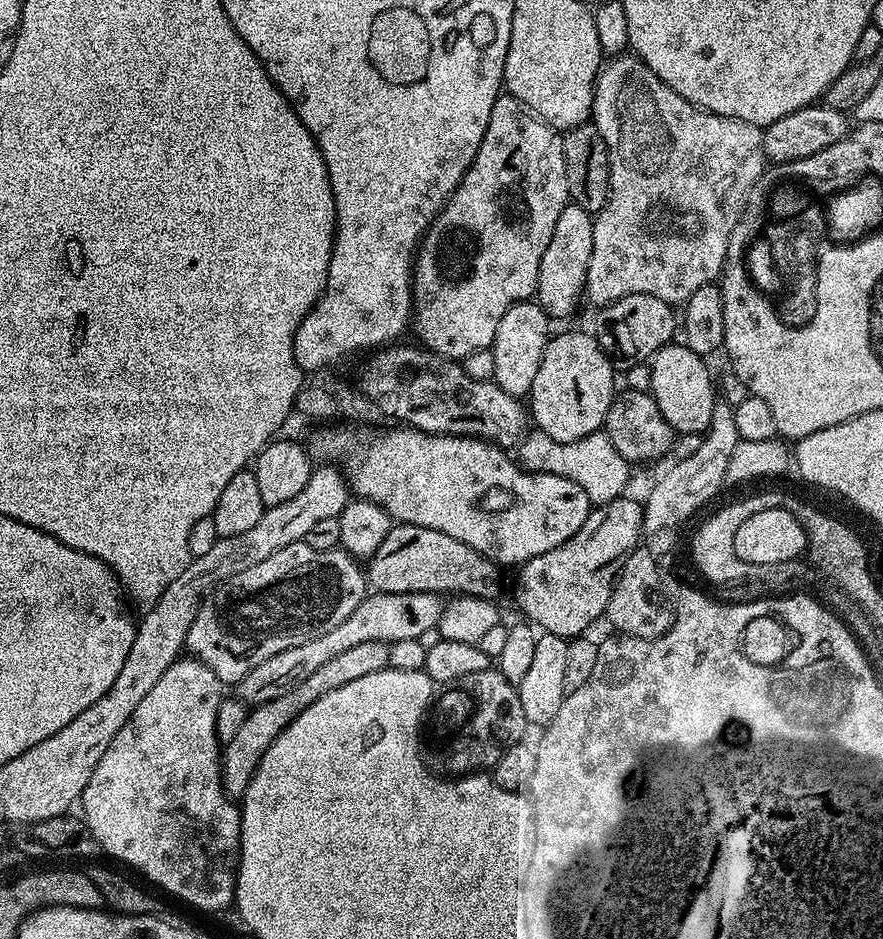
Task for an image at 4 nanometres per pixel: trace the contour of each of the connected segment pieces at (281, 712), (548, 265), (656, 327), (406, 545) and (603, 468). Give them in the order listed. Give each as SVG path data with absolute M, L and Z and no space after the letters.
M362 642L359 646L353 646L350 650L345 650L342 654L335 656L331 662L325 662L310 678L298 682L294 690L286 690L279 698L274 698L270 702L257 704L249 711L246 722L235 732L234 738L230 738L228 744L223 745L220 758L220 777L222 786L226 794L233 798L243 797L244 792L250 786L250 778L254 778L254 770L258 770L258 762L262 762L262 754L270 750L274 738L286 730L322 694L330 694L330 690L338 690L338 686L346 686L357 678L366 678L366 674L378 674L388 667L390 662L389 645L382 642Z
M573 202L568 203L562 214L558 214L558 222L554 225L554 238L550 238L546 254L542 254L534 300L553 321L574 315L580 300L582 304L585 299L586 270L590 266L590 254L594 250L593 219L593 213Z
M630 294L618 298L613 304L603 305L596 316L594 335L600 348L612 361L613 369L636 368L639 364L647 365L656 351L673 343L678 332L678 316L673 305L662 298L650 294Z
M399 522L393 523L390 534L382 538L382 546L366 564L367 583L377 592L452 592L493 602L504 592L504 572L490 557L466 546L466 542L458 542L458 538L450 538L450 534L442 534L442 530Z
M532 430L520 441L519 452L519 463L527 471L554 474L558 478L570 478L570 482L578 482L593 505L599 506L625 495L629 462L622 458L622 454L618 454L618 450L614 450L614 442L610 442L607 432L603 430L586 438L578 438L578 442L554 442L554 438L546 433Z

